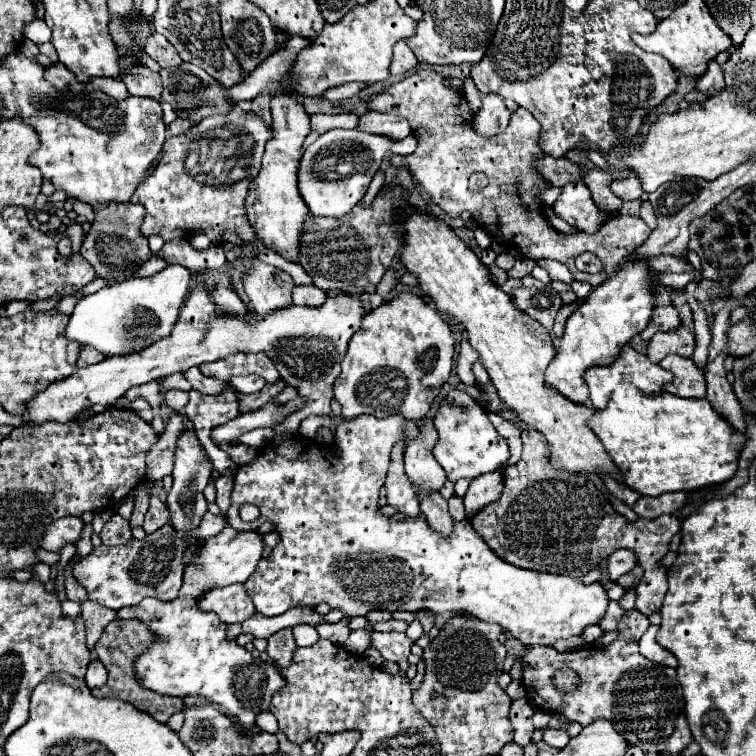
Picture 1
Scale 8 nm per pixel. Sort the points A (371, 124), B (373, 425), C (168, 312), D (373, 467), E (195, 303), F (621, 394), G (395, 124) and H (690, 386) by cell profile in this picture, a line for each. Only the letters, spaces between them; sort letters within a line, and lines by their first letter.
A G
B D
C
E
F
H

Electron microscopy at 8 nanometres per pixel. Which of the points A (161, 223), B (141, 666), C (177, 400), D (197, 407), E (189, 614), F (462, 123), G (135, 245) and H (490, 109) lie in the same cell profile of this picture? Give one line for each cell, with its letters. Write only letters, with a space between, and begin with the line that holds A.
A
B E
C
D
F
G
H

